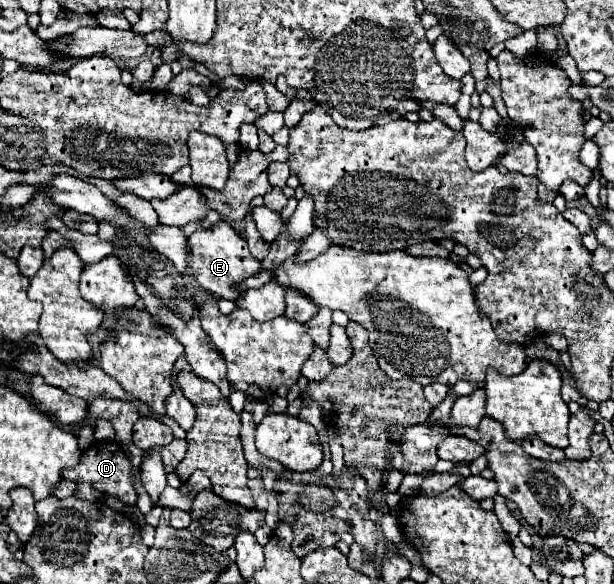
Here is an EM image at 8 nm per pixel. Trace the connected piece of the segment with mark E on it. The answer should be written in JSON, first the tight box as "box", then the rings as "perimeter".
{"box":[189,220,261,300],"perimeter":[[[225,220],[219,222],[215,228],[197,230],[195,234],[191,234],[189,246],[191,246],[189,264],[191,264],[195,280],[205,290],[209,290],[217,300],[219,298],[225,298],[225,300],[239,298],[239,294],[243,294],[243,290],[239,290],[239,284],[245,278],[261,272],[261,264],[251,256],[247,242],[241,236],[237,236],[237,232]]]}

